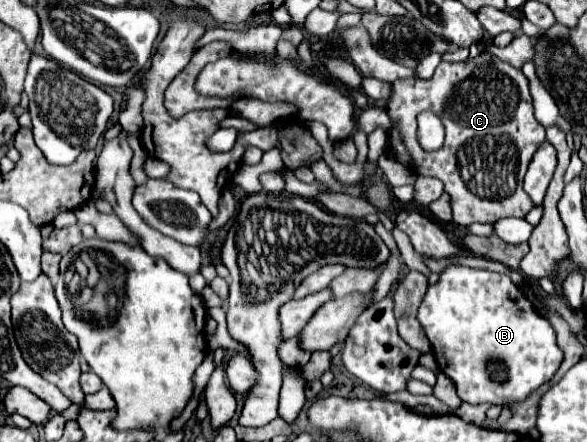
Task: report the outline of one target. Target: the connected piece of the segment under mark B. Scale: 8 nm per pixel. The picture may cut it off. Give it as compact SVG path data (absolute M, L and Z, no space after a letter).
M450 264L440 274L440 280L428 286L418 308L418 322L430 340L440 370L454 382L460 400L468 404L488 402L504 406L510 402L522 402L532 390L548 382L564 360L552 324L538 314L530 298L506 274Z

